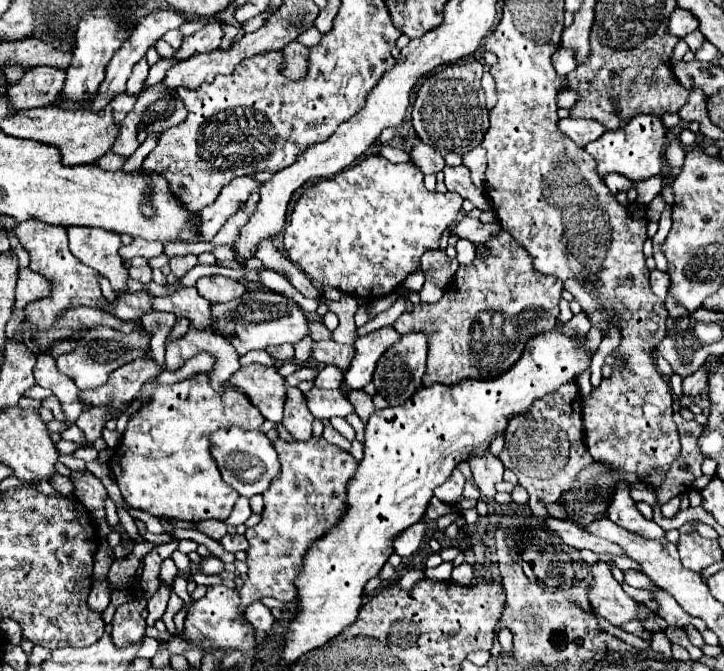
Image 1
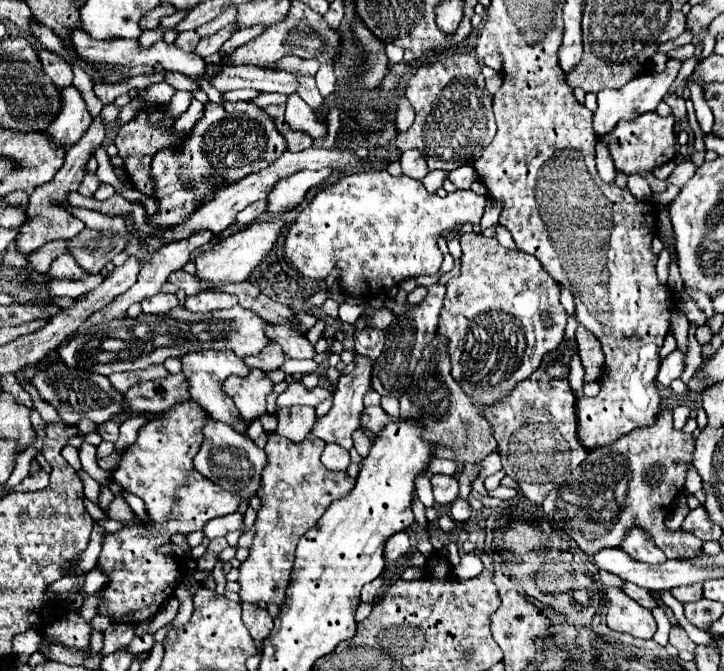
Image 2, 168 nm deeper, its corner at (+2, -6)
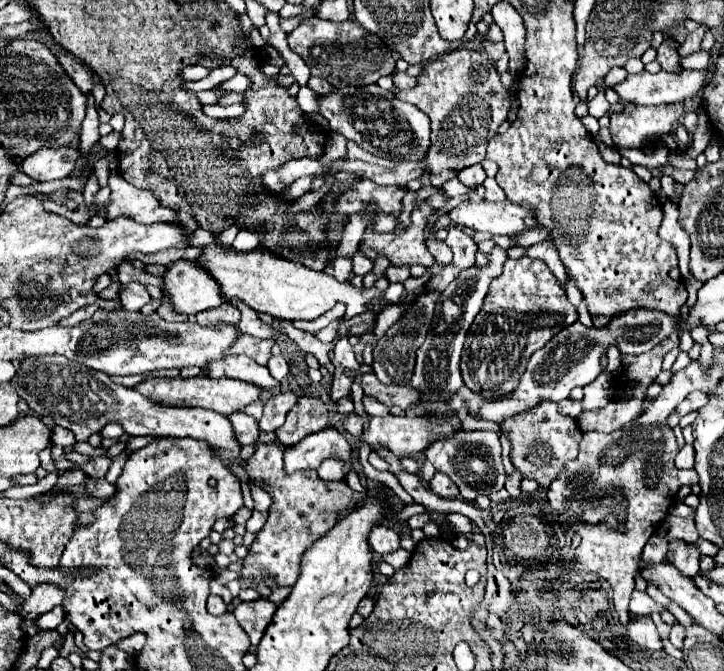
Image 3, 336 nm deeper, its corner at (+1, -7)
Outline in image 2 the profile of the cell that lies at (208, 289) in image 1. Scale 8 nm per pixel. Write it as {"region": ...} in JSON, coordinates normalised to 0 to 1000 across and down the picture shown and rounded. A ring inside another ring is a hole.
{"region":[[[278,434],[272,440],[261,440],[256,446],[256,458],[267,466],[283,466],[283,463],[294,463],[294,461],[311,461],[311,458],[322,458],[327,455],[327,443],[311,434]]]}

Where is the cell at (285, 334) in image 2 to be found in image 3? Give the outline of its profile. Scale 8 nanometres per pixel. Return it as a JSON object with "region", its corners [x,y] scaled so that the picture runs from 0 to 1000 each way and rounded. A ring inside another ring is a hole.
{"region":[[[323,450],[323,456],[326,456],[326,459],[331,462],[331,468],[334,468],[334,477],[331,477],[331,486],[329,486],[331,495],[345,498],[345,501],[354,501],[354,504],[378,504],[376,486],[365,483],[348,459],[343,459],[343,456],[334,453],[334,450]]]}

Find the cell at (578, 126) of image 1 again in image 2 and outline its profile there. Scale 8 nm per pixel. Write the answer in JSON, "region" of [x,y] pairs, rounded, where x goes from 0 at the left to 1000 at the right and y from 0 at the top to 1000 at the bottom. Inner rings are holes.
{"region":[[[924,88],[921,91],[921,103],[916,106],[916,112],[885,112],[880,118],[874,118],[872,124],[866,124],[863,130],[858,133],[833,133],[825,139],[825,151],[827,151],[827,159],[819,171],[819,192],[827,204],[838,201],[858,177],[880,177],[883,171],[894,168],[894,165],[905,165],[907,154],[916,148],[916,142],[924,136],[930,118],[935,115],[935,106],[941,100],[941,91],[935,88]]]}

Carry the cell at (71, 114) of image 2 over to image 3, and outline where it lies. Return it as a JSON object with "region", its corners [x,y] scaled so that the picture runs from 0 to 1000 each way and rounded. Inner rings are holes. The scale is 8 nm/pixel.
{"region":[[[58,221],[47,232],[39,232],[30,241],[30,253],[36,262],[41,262],[50,271],[66,271],[66,268],[83,268],[99,259],[102,244],[108,238],[108,224],[102,221]]]}

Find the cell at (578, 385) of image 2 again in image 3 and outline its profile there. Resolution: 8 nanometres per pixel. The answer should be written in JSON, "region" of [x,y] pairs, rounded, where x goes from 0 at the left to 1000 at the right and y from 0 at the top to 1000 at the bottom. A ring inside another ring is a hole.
{"region":[[[773,596],[771,599],[771,608],[779,620],[790,620],[790,623],[798,623],[804,608],[801,608],[801,599],[793,599],[793,596]]]}

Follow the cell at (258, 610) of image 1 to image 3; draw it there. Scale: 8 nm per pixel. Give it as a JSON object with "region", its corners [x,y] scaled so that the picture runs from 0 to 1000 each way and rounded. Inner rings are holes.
{"region":[[[356,891],[356,894],[343,894],[343,897],[331,897],[323,906],[323,918],[329,924],[329,930],[337,936],[337,942],[343,945],[345,957],[348,957],[348,969],[356,963],[356,957],[365,948],[367,933],[373,930],[378,912],[381,912],[381,900],[367,894],[367,891]]]}

